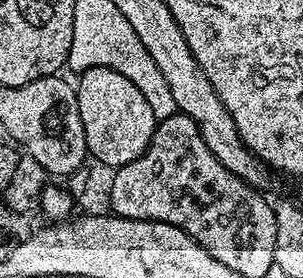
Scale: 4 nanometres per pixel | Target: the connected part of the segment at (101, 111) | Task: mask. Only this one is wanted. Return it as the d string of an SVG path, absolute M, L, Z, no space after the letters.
M87 68L77 77L80 120L83 123L87 153L115 170L128 162L136 162L152 142L156 123L144 94L124 74L107 68Z

